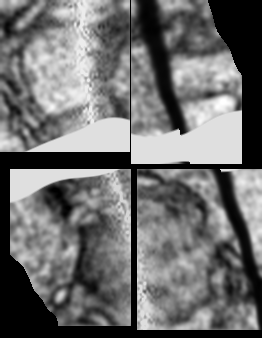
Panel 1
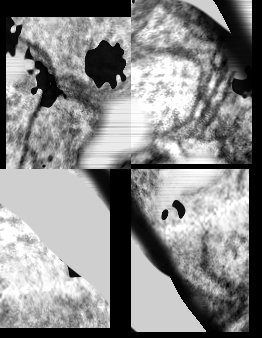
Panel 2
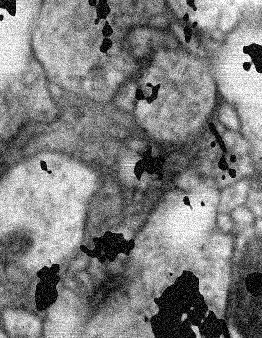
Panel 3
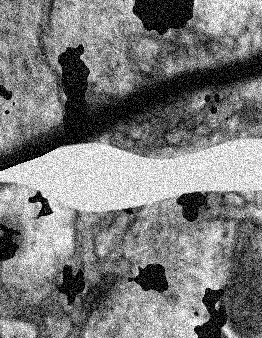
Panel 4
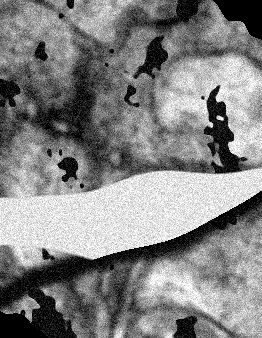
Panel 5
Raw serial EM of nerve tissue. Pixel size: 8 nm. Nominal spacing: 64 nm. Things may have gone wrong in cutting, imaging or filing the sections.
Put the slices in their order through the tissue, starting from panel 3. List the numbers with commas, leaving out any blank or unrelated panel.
3, 4, 5, 2, 1

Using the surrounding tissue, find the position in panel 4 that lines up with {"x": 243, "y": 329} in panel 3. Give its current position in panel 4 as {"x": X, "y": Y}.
{"x": 238, "y": 329}

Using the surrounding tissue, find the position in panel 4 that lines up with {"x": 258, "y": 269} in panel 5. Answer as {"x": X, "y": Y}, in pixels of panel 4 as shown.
{"x": 145, "y": 325}

